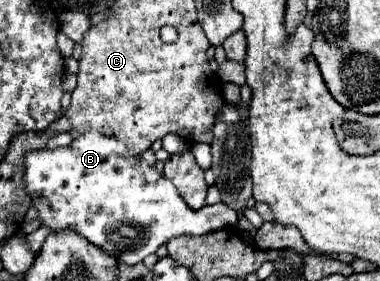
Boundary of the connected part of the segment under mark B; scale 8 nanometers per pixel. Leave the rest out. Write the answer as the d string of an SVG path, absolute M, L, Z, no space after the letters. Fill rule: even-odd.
M84 134L84 138L76 138L76 142L58 150L44 148L44 150L28 152L26 154L26 190L30 192L32 202L40 212L42 224L46 224L52 232L68 226L76 226L80 234L84 234L90 242L96 242L96 246L102 246L102 248L108 246L108 234L118 232L116 228L122 222L134 224L138 228L140 244L136 244L134 240L128 240L128 246L116 248L118 258L128 264L136 264L144 260L148 254L154 254L158 246L166 244L172 236L180 236L180 234L202 236L222 228L234 228L238 222L238 214L222 202L214 206L204 206L202 210L188 208L186 202L182 202L178 190L154 166L146 164L138 156L126 156L124 146L120 146L120 142L116 142L114 138L104 138L104 134Z

